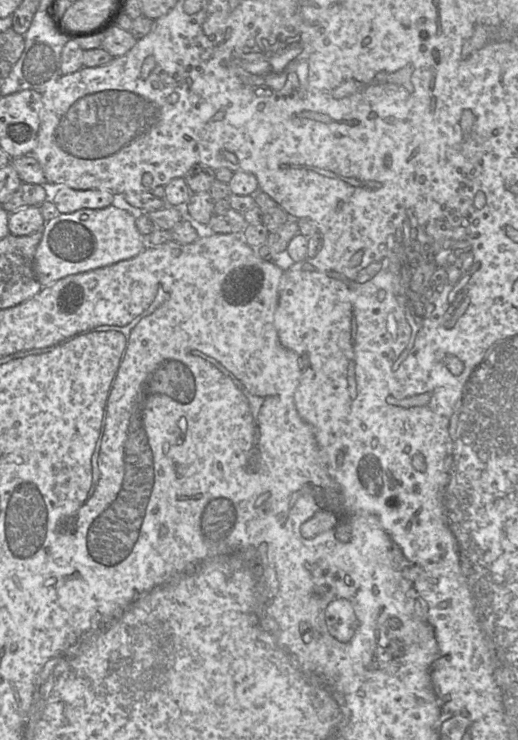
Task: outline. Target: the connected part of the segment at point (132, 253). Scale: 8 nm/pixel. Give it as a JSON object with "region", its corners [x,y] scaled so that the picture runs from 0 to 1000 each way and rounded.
{"region":[[[212,277],[195,282],[153,282],[95,297],[66,347],[66,366],[81,388],[141,370],[205,361],[257,350],[282,336],[282,323],[268,315],[255,285]]]}

